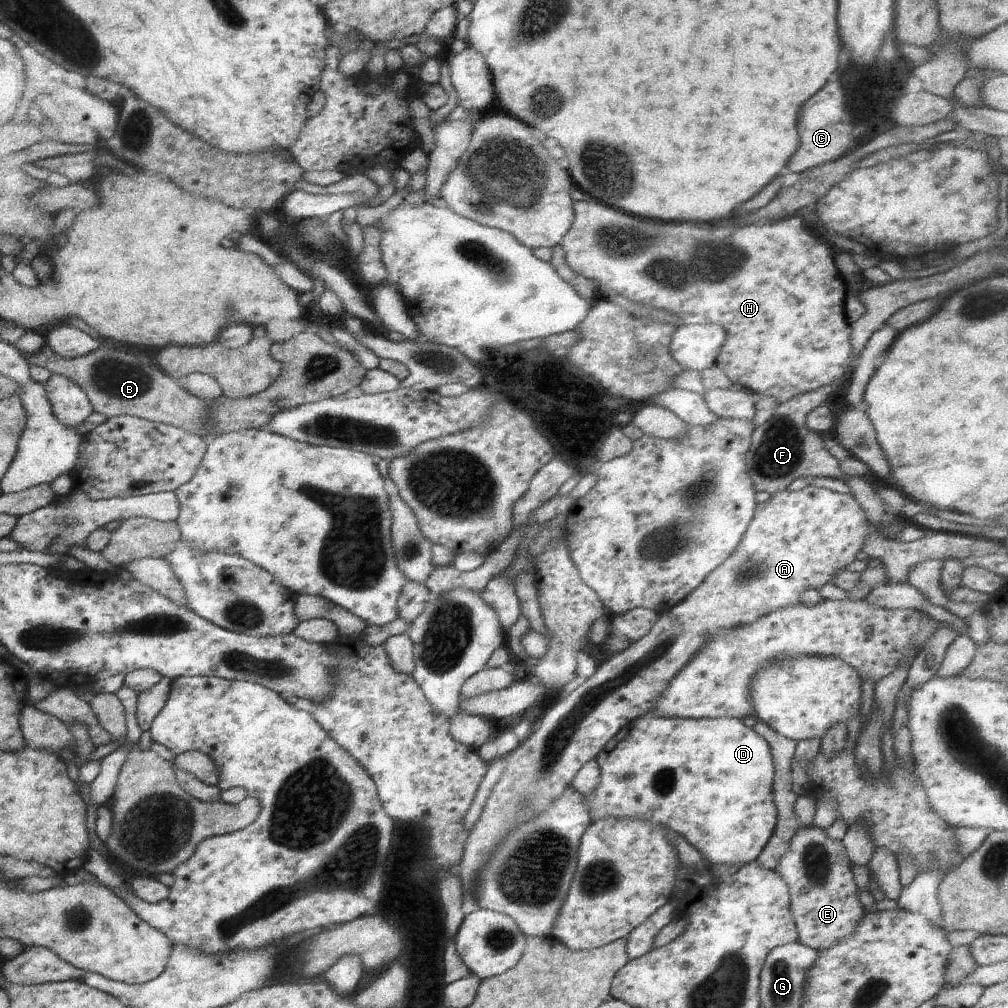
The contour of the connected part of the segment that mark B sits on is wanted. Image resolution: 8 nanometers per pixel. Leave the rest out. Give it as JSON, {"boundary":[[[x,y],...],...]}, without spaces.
{"boundary":[[[100,346],[95,351],[81,357],[73,359],[63,359],[58,355],[55,358],[48,358],[42,353],[42,350],[32,355],[24,355],[26,362],[32,365],[38,365],[48,370],[49,374],[57,374],[71,381],[74,381],[86,393],[94,411],[103,414],[106,419],[118,415],[130,415],[131,417],[140,417],[147,421],[156,421],[167,425],[174,425],[186,429],[189,433],[201,434],[209,425],[208,402],[188,394],[170,375],[163,373],[157,366],[151,363],[150,357],[144,354],[134,354],[132,350],[119,350],[109,346]]]}

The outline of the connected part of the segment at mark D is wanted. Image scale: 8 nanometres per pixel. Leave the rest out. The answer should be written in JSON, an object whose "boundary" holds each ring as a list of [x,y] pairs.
{"boundary":[[[650,713],[640,715],[624,728],[621,728],[614,738],[611,738],[600,751],[596,758],[600,769],[600,784],[593,794],[583,797],[589,806],[592,821],[598,819],[640,819],[642,821],[654,821],[666,826],[670,831],[682,834],[682,836],[701,852],[704,860],[718,863],[719,865],[731,865],[734,863],[746,863],[756,860],[770,840],[777,825],[777,808],[773,795],[773,782],[775,768],[771,755],[770,745],[752,730],[752,727],[744,725],[740,719],[718,717],[713,719],[689,719],[682,717],[661,717]]]}

